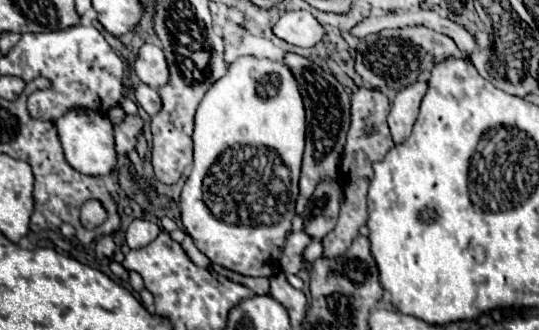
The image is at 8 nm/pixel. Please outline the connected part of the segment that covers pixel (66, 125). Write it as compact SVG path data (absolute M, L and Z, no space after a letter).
M71 109L65 115L61 115L55 121L55 127L59 131L59 139L63 145L63 153L67 163L83 173L83 175L109 175L117 163L117 153L115 153L115 141L113 141L113 123L109 117L101 111L93 109Z

